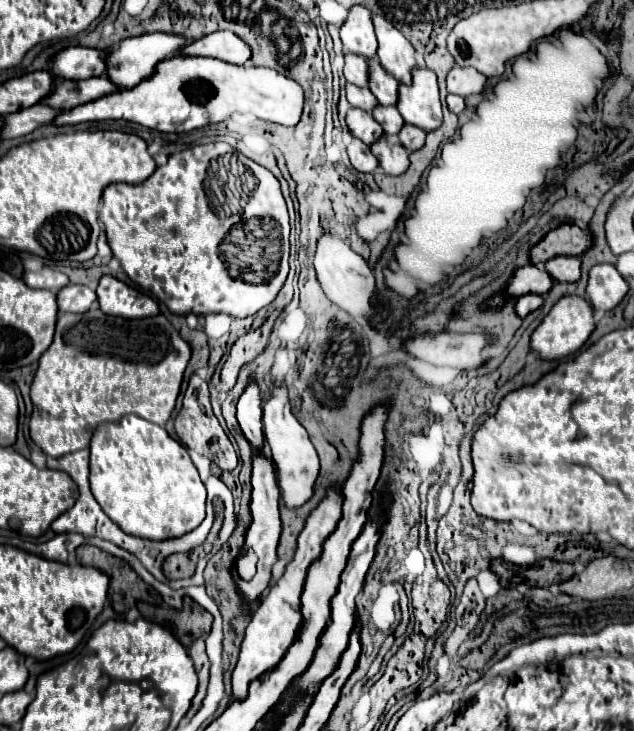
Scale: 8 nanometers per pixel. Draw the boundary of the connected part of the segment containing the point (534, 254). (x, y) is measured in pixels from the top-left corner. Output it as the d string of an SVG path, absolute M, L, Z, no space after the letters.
M560 224L556 230L550 230L538 244L528 252L530 264L538 266L554 256L574 254L580 256L590 246L590 232L578 228L576 224Z

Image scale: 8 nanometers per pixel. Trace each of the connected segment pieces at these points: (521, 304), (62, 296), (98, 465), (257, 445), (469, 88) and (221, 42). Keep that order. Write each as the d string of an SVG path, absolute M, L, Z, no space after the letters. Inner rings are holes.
M538 294L520 296L520 298L516 300L516 306L514 306L516 316L518 316L518 318L526 318L530 312L534 312L536 308L540 308L540 304L542 304L542 296L538 296Z
M68 284L66 288L58 290L56 300L62 312L86 312L96 300L96 292L82 284Z
M134 414L122 416L122 420L118 422L100 424L94 430L94 436L90 442L90 486L100 508L116 524L120 524L124 532L132 536L150 538L150 540L176 538L194 530L204 520L206 488L186 448L174 438L170 438L162 426L146 422Z
M250 384L246 392L238 400L238 424L242 428L244 438L250 442L254 452L264 450L264 434L262 434L262 400L256 384Z
M454 66L446 80L448 92L464 96L464 98L480 92L484 84L486 84L486 76L480 74L476 68L460 68L460 66Z
M212 32L202 36L200 40L186 44L186 48L182 48L180 54L218 58L226 60L228 64L242 66L250 58L250 48L234 32Z

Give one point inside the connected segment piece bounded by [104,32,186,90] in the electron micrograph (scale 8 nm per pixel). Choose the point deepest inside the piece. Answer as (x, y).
(133, 59)

